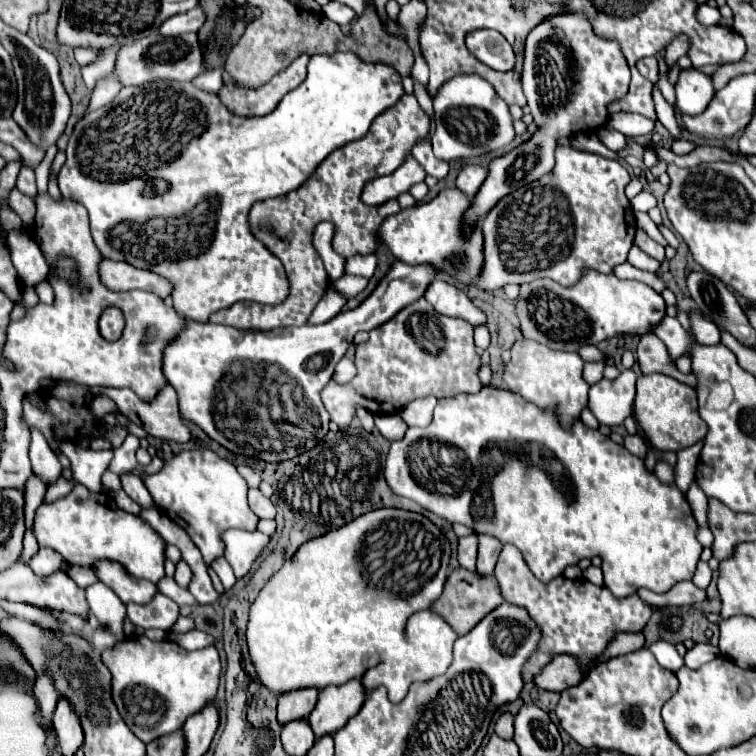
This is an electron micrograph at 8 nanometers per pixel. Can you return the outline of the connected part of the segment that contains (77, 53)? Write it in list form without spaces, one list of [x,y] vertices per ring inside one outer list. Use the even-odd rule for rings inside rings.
[[[74,48],[74,58],[76,58],[78,64],[84,66],[84,64],[94,62],[98,58],[98,54],[94,54],[90,48]]]

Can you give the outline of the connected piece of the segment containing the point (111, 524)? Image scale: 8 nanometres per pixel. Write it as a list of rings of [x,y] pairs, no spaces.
[[[76,484],[66,498],[42,504],[36,510],[34,532],[40,546],[60,552],[68,564],[92,566],[94,560],[104,558],[120,562],[132,576],[154,584],[164,576],[166,542],[162,536],[140,516],[132,516],[118,506],[116,510],[106,508],[106,504],[100,502],[100,494],[92,494],[82,484]]]

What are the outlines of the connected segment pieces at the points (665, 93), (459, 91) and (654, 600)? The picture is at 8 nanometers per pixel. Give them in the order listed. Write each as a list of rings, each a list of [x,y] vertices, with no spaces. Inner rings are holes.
[[[666,66],[666,72],[658,78],[658,88],[660,88],[660,92],[662,92],[662,98],[670,104],[670,106],[674,106],[676,104],[676,96],[674,96],[674,84],[668,80],[668,74],[670,74],[670,68]]]
[[[474,76],[474,82],[446,82],[438,88],[434,102],[434,120],[436,130],[432,136],[432,148],[440,160],[466,160],[484,156],[498,148],[510,144],[516,136],[512,126],[512,116],[508,104],[496,94],[492,84],[480,76]]]
[[[680,582],[670,592],[664,594],[656,594],[652,590],[640,590],[638,594],[642,600],[646,600],[652,606],[684,606],[706,600],[706,592],[694,586],[692,582]]]

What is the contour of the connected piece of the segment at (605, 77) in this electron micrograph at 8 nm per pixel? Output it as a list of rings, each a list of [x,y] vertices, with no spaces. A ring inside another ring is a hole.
[[[556,16],[536,26],[526,40],[522,86],[534,122],[540,124],[540,128],[528,142],[490,162],[488,180],[480,188],[478,196],[474,196],[472,208],[468,210],[468,228],[480,222],[500,198],[548,174],[554,168],[554,148],[558,138],[598,130],[602,124],[606,124],[606,106],[628,92],[628,82],[630,70],[620,46],[612,44],[610,40],[600,40],[592,28],[588,28],[588,20],[584,20],[584,16]],[[556,22],[562,22],[562,28],[558,28]]]

